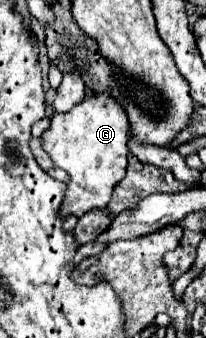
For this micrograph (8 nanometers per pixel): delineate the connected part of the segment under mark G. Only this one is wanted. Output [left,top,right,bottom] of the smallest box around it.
[41,94,129,216]

